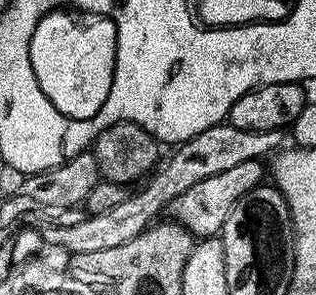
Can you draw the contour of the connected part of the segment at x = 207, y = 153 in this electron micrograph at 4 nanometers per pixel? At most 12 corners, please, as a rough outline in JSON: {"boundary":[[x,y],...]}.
{"boundary":[[211,126],[117,208],[41,228],[72,255],[124,245],[189,187],[265,158],[281,130]]}

